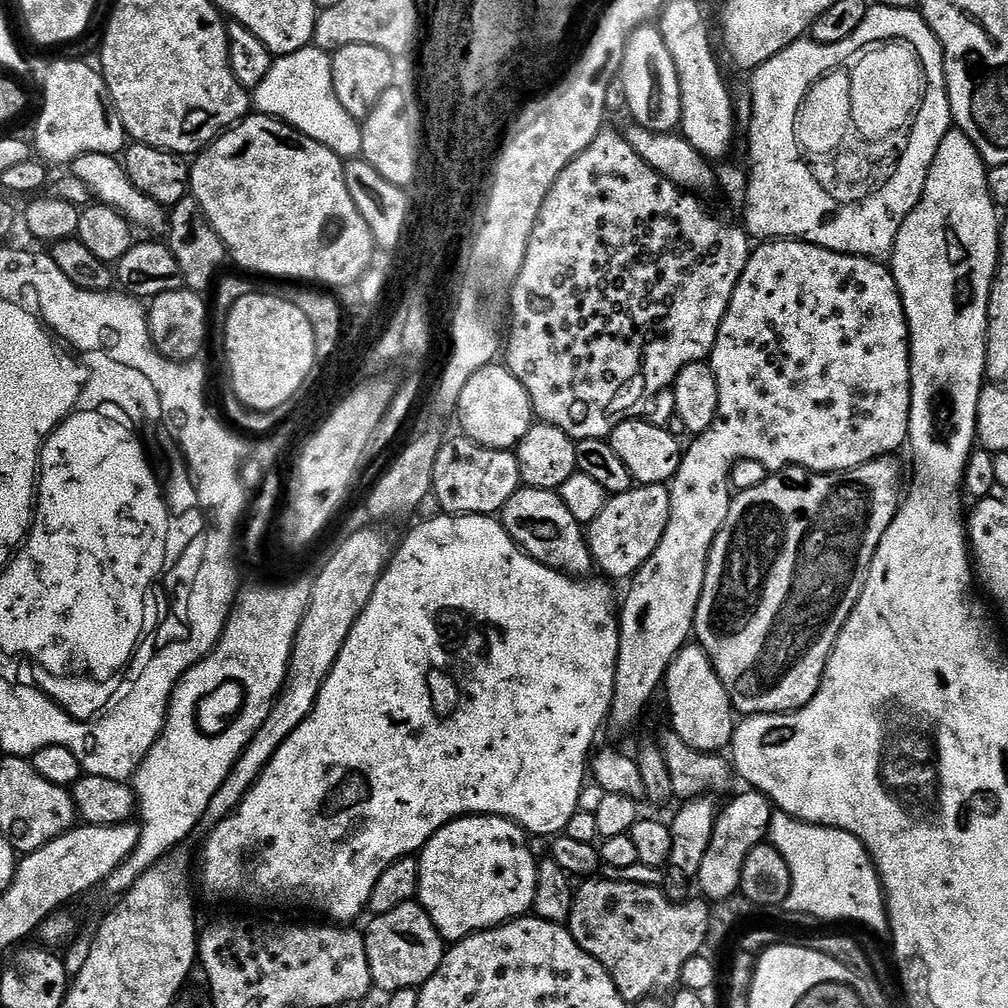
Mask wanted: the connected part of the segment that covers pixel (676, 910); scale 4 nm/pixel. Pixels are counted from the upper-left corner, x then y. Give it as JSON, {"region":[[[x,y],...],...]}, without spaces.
{"region":[[[585,879],[581,883],[584,885],[575,889],[572,898],[572,909],[566,927],[578,942],[578,946],[605,968],[618,994],[626,1001],[639,1002],[662,994],[658,992],[664,992],[667,988],[675,989],[680,984],[682,966],[686,966],[690,958],[701,955],[705,947],[708,938],[709,905],[704,905],[700,900],[692,900],[689,904],[677,902],[668,892],[660,892],[664,890],[650,884],[596,879]]]}

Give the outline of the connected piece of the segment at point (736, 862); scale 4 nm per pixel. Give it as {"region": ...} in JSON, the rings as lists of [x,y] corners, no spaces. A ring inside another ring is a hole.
{"region":[[[755,790],[744,792],[732,799],[717,815],[714,834],[711,835],[710,846],[699,866],[696,883],[704,892],[717,895],[717,899],[731,899],[740,887],[740,874],[745,860],[754,846],[767,839],[769,822],[772,820],[774,806],[767,796]]]}

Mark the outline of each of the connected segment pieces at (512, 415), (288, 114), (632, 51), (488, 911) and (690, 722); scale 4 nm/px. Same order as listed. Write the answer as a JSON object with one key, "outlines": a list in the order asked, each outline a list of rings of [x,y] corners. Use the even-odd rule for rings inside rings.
{"outlines":[[[[493,362],[482,366],[466,386],[458,401],[460,429],[463,435],[483,448],[515,449],[534,423],[532,400],[526,394],[522,382],[503,363]]],[[[315,46],[279,56],[273,61],[266,78],[254,90],[252,102],[261,115],[275,116],[314,138],[343,160],[355,159],[360,156],[362,148],[362,126],[340,104],[335,94],[332,62],[329,53]]],[[[646,23],[632,31],[622,58],[618,82],[626,94],[626,112],[635,123],[655,132],[672,132],[679,129],[682,114],[682,98],[678,86],[678,70],[674,70],[674,58],[666,50],[659,27]]],[[[462,816],[450,821],[445,828],[433,834],[419,853],[420,891],[418,902],[430,914],[434,926],[445,941],[455,942],[482,932],[485,928],[495,928],[497,924],[507,924],[527,913],[534,902],[536,889],[537,857],[532,857],[528,849],[529,837],[519,824],[504,816]]],[[[689,643],[676,655],[674,662],[670,662],[668,673],[664,676],[662,696],[668,699],[668,712],[672,715],[671,731],[676,732],[686,746],[694,746],[694,750],[699,752],[720,754],[731,745],[732,733],[737,726],[737,721],[732,720],[732,699],[699,644]]]]}

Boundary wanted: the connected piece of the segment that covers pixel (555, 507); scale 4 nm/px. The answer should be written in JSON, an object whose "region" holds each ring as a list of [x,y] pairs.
{"region":[[[521,486],[510,502],[506,502],[502,523],[512,535],[512,541],[540,564],[573,578],[588,578],[594,572],[592,551],[588,548],[585,529],[576,521],[574,514],[570,514],[559,491]]]}

